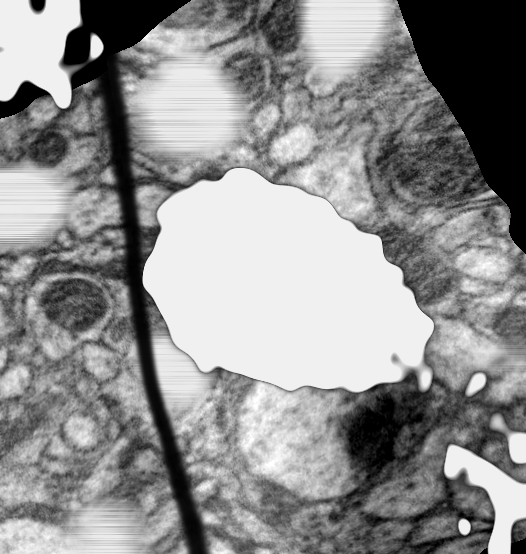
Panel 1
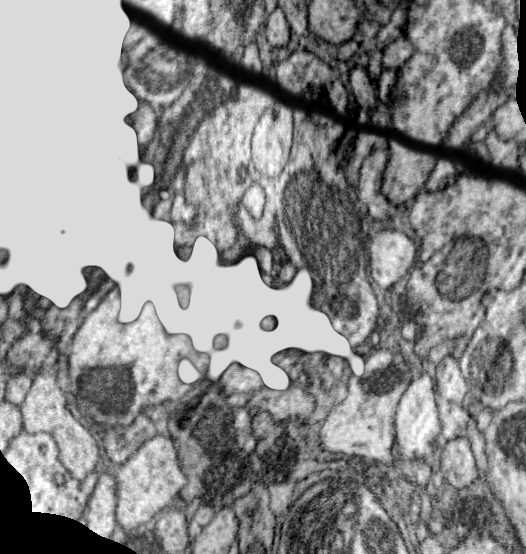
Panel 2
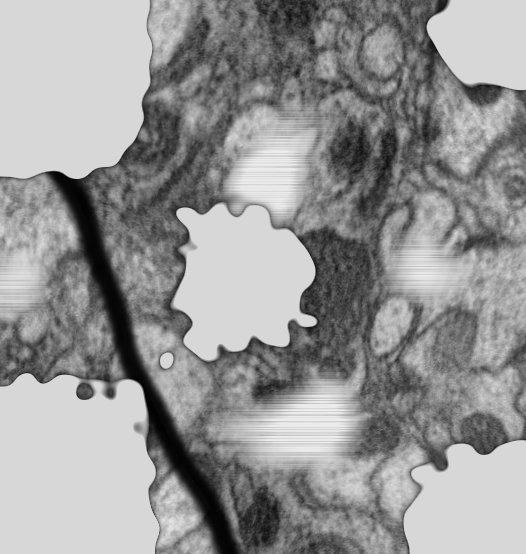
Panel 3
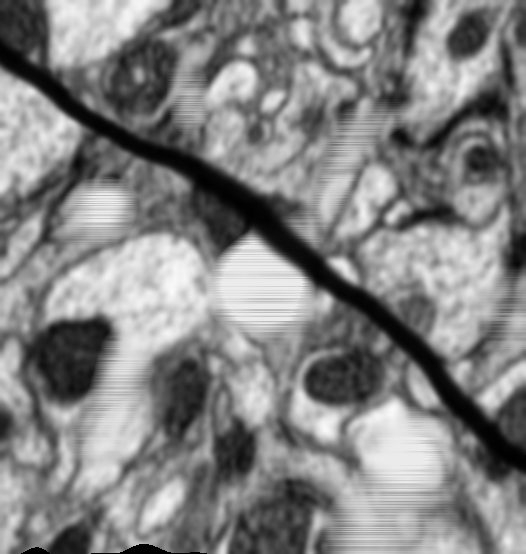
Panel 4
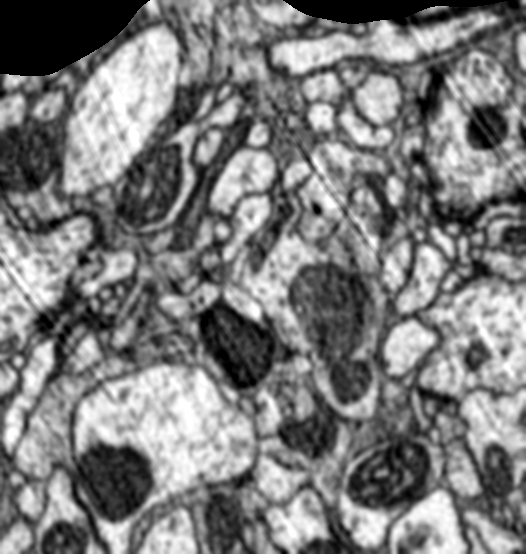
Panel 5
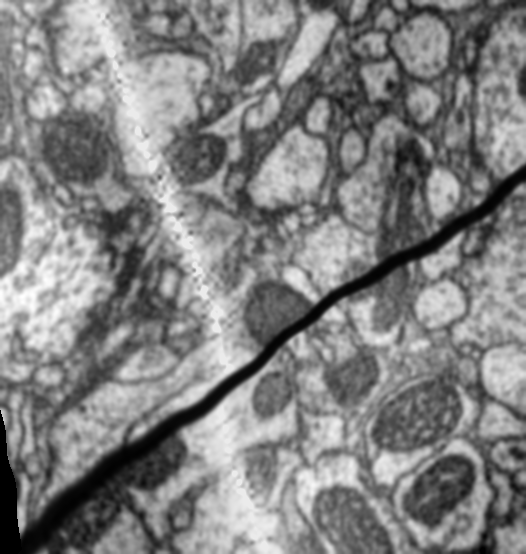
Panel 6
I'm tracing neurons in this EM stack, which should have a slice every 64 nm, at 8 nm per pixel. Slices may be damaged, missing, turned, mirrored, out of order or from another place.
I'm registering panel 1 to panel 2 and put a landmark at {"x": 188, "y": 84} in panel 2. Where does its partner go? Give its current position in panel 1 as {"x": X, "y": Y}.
{"x": 136, "y": 480}

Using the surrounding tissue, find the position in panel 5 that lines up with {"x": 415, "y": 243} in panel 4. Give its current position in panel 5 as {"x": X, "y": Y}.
{"x": 467, "y": 302}

